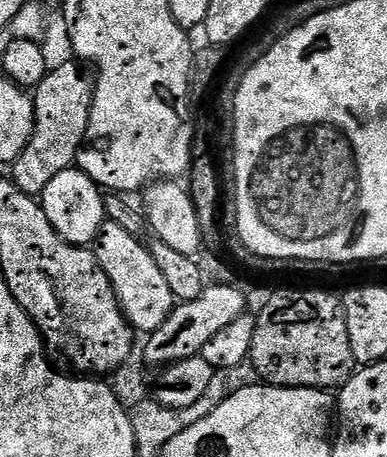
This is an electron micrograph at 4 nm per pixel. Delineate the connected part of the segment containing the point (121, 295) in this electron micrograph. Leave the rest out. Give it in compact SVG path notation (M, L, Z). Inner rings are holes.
M104 220L94 242L94 252L102 271L106 271L106 279L114 287L114 295L120 300L120 309L128 324L137 334L147 335L158 331L162 323L171 315L178 302L170 291L170 283L166 283L158 263L154 263L151 248L141 238L130 235L126 227L118 227L118 223Z

